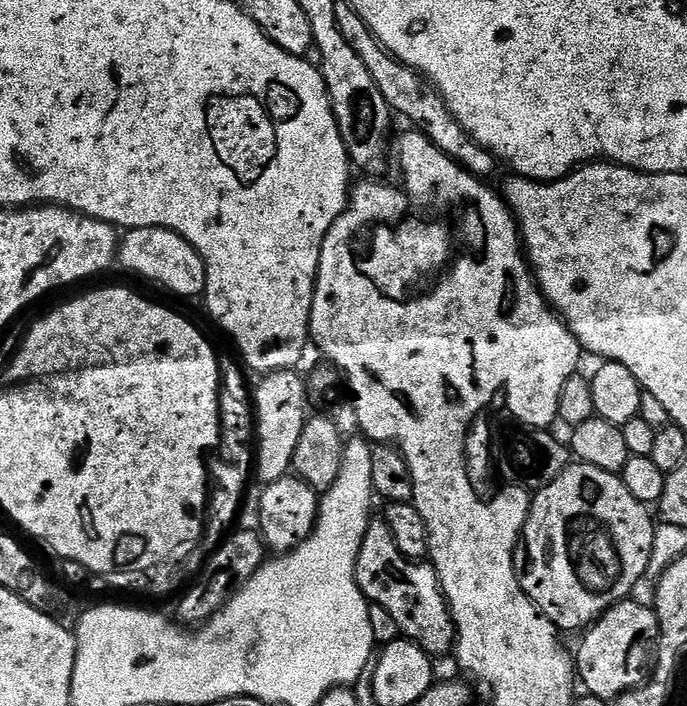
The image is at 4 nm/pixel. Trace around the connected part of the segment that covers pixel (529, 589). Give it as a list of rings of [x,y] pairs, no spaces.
[[[579,462],[569,463],[568,468],[562,470],[562,474],[558,474],[558,478],[554,478],[554,482],[550,482],[545,488],[539,489],[531,497],[528,505],[528,517],[522,533],[522,548],[528,551],[528,565],[525,568],[523,565],[520,584],[524,588],[525,594],[535,604],[536,609],[551,624],[555,624],[561,633],[567,634],[567,632],[576,631],[579,633],[581,630],[587,629],[589,625],[599,620],[609,608],[619,604],[621,600],[629,599],[635,593],[632,591],[639,586],[640,579],[647,574],[648,567],[652,564],[652,551],[656,548],[656,528],[652,525],[652,516],[648,512],[651,512],[649,505],[638,502],[638,498],[634,498],[634,494],[630,494],[630,490],[626,490],[624,481],[620,479],[617,473],[598,470],[598,466]]]

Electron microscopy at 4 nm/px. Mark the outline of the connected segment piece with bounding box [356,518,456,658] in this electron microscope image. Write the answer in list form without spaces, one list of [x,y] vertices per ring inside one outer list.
[[[376,519],[369,523],[362,538],[362,550],[358,550],[356,581],[362,594],[371,603],[382,606],[382,610],[390,610],[390,618],[394,618],[403,639],[413,640],[433,658],[447,652],[449,655],[456,642],[456,626],[435,568],[428,562],[408,560],[396,549],[396,540],[387,523]]]

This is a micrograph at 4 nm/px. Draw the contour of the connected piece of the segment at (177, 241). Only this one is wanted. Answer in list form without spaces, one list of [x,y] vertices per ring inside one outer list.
[[[129,228],[118,240],[118,264],[128,272],[161,284],[176,296],[203,297],[206,286],[204,260],[186,238],[168,228]]]

